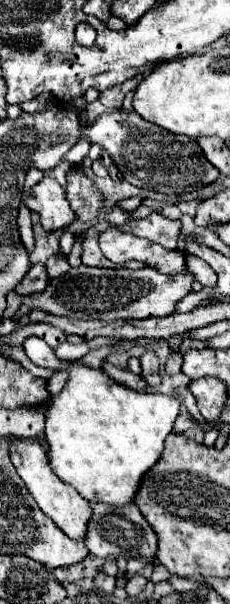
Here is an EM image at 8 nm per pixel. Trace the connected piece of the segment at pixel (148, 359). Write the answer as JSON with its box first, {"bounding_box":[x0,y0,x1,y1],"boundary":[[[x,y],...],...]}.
{"bounding_box":[141,351,159,377],"boundary":[[[145,351],[143,353],[143,357],[141,357],[141,369],[143,369],[141,371],[143,377],[153,375],[153,373],[159,371],[159,359],[157,359],[157,355],[153,351]]]}

